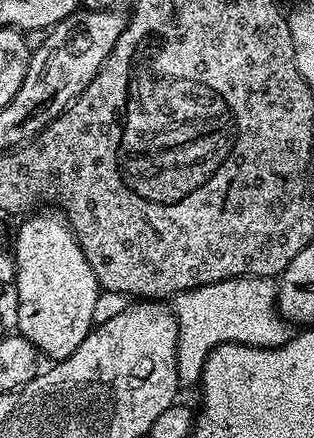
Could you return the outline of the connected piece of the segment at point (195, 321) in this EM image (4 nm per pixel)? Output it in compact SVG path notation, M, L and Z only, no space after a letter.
M228 278L176 295L171 309L177 315L178 383L200 383L203 364L216 346L234 342L244 346L279 347L288 342L293 332L277 309L277 285L274 278Z

